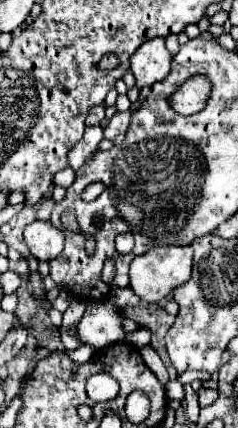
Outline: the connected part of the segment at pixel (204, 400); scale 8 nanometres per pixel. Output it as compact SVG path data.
M201 388L197 394L199 394L199 404L201 406L211 406L219 396L219 392L215 388Z

